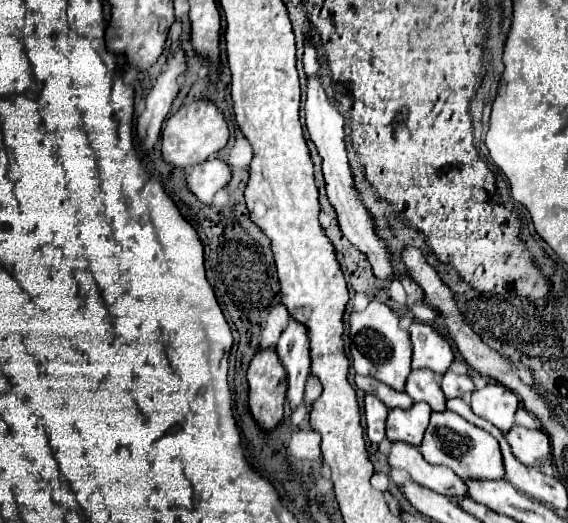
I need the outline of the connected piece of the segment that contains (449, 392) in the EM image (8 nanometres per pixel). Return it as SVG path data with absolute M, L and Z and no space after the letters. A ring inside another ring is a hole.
M448 370L442 378L442 390L444 390L444 396L450 400L450 398L462 398L472 394L476 386L470 376L458 376L452 370Z

